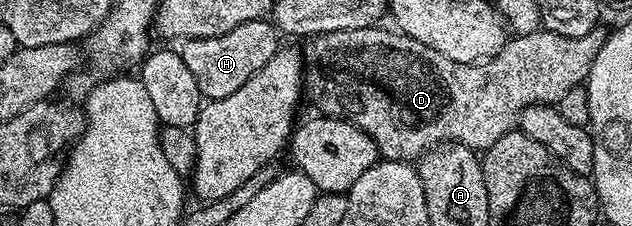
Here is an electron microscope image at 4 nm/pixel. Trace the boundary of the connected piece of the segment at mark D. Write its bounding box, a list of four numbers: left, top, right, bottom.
[302,25,606,161]

